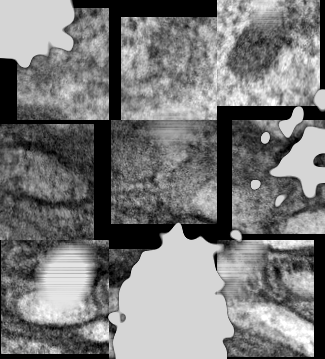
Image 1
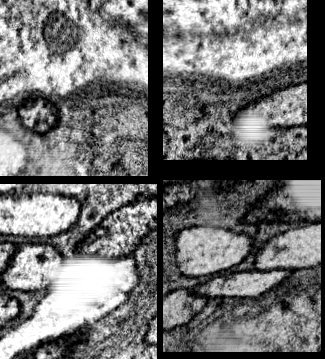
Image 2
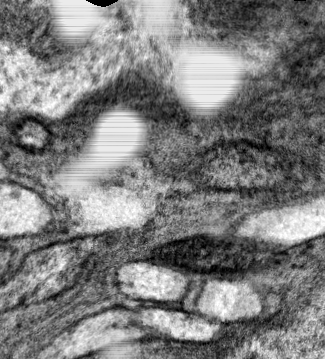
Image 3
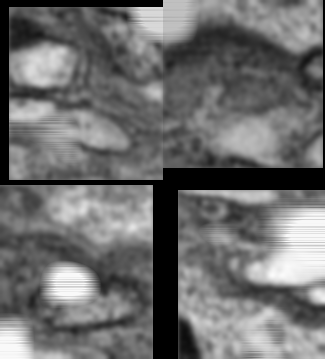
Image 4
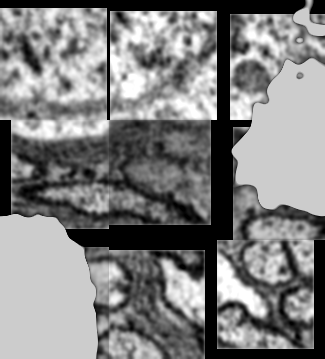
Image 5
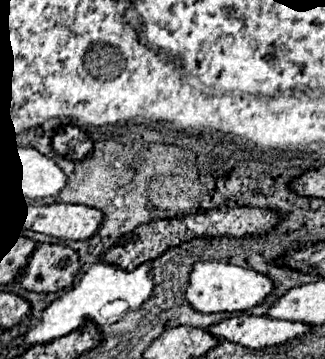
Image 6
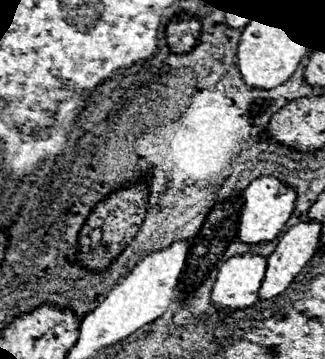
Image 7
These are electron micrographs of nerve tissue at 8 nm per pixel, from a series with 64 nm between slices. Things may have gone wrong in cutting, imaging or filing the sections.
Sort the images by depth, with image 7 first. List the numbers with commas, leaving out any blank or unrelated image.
7, 3, 4, 1, 2, 6, 5

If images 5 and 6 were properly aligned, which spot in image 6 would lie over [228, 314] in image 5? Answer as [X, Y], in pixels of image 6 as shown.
[94, 323]

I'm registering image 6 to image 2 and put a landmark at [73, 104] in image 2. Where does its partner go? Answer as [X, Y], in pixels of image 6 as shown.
[105, 132]

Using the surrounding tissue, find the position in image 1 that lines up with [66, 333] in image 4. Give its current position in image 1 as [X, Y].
[31, 201]

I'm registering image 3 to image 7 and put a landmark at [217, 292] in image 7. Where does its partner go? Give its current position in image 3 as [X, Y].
[230, 288]

